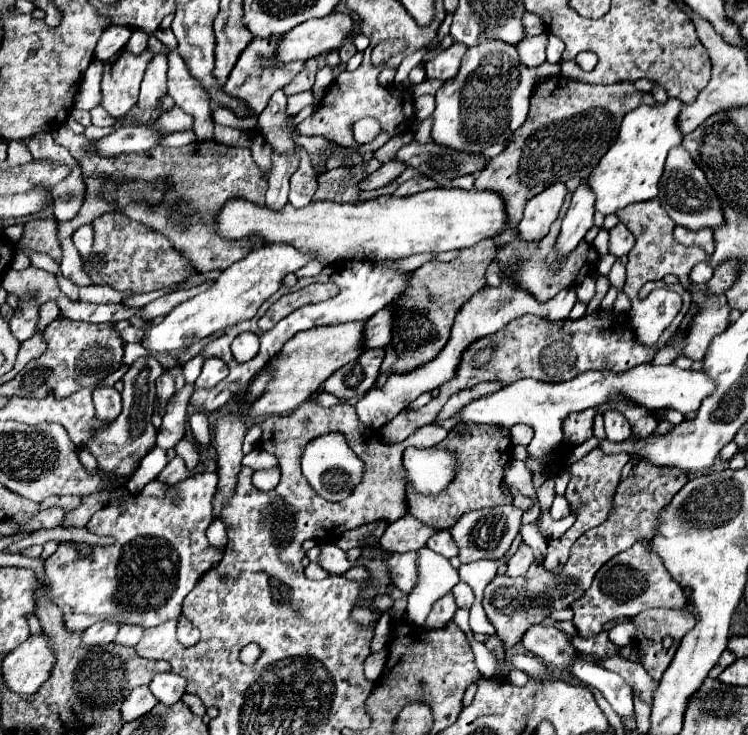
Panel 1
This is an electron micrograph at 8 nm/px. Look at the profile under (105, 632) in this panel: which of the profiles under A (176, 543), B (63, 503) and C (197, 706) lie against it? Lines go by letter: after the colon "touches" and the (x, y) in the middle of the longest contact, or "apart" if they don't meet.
A: touches (103, 620)
B: apart
C: apart

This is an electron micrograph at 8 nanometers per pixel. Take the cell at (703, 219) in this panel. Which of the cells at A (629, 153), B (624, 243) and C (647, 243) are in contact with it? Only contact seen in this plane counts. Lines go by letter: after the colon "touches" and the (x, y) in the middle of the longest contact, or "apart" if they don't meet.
A: touches (663, 169)
B: apart
C: touches (666, 211)

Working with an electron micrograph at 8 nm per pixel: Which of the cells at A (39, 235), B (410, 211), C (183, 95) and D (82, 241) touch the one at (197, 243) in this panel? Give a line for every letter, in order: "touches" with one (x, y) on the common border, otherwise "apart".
A: touches (60, 243)
B: touches (245, 236)
C: touches (205, 140)
D: touches (74, 243)

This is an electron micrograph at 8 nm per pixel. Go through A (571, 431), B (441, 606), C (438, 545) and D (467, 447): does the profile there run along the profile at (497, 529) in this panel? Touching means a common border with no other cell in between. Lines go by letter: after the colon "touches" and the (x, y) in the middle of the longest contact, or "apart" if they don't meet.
A: apart
B: apart
C: touches (454, 541)
D: touches (476, 509)

